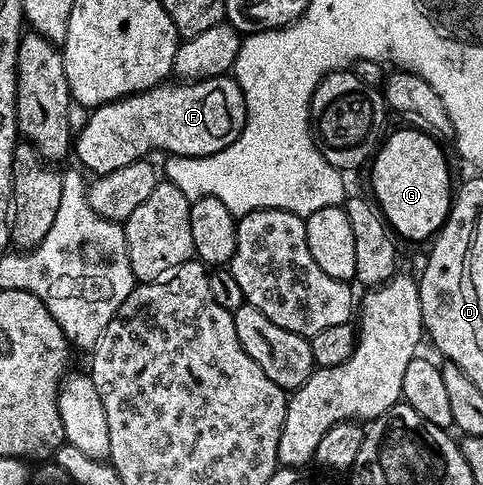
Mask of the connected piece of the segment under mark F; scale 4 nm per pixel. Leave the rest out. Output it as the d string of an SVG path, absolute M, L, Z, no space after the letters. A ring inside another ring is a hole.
M233 78L163 81L139 95L129 95L93 108L89 112L87 123L77 128L72 151L75 156L78 154L79 161L83 163L81 166L87 172L90 170L91 176L97 177L116 169L124 169L124 165L132 165L132 161L149 156L153 147L158 151L166 151L167 156L183 155L202 159L205 155L220 153L240 137L245 124L246 98L242 96L242 91Z

